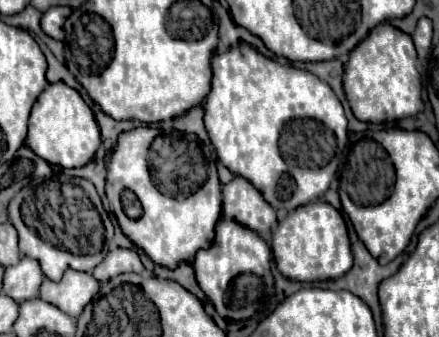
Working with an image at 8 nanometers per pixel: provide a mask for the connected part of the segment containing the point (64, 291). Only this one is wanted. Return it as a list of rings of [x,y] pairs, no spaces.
[[[68,269],[62,281],[58,283],[44,279],[40,287],[40,297],[48,303],[54,303],[66,315],[78,317],[84,311],[86,303],[90,303],[96,297],[98,289],[100,285],[92,275]]]

